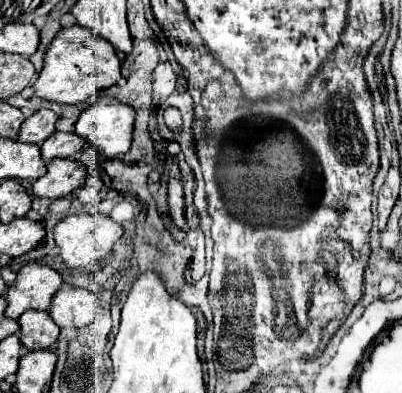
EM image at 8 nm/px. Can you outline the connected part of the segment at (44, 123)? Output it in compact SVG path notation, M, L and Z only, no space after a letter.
M39 109L35 115L31 115L19 131L19 141L21 143L37 143L41 145L51 133L55 133L55 123L59 115L53 113L51 109Z

